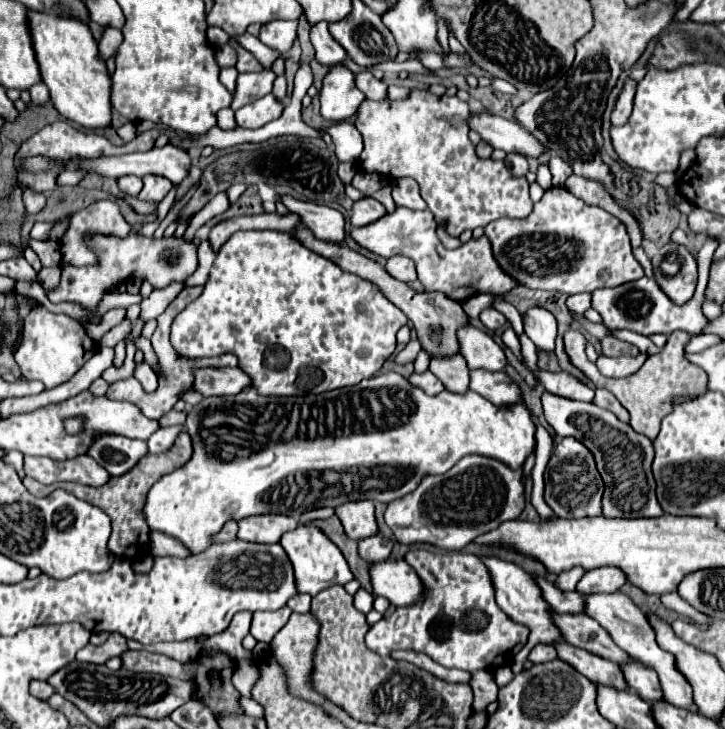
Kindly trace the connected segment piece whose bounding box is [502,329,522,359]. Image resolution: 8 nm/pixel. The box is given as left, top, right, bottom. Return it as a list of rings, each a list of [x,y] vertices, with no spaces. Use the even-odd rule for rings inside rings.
[[[506,329],[506,331],[502,333],[502,341],[504,341],[504,345],[506,345],[506,347],[510,347],[512,351],[516,351],[516,357],[518,357],[518,359],[522,359],[522,357],[520,357],[520,353],[518,353],[518,351],[520,351],[520,341],[518,341],[518,337],[516,337],[514,329]]]

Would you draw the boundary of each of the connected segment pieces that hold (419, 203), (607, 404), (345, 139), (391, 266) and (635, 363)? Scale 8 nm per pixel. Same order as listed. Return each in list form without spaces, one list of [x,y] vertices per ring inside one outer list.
[[[394,179],[392,197],[396,205],[402,205],[408,209],[426,209],[426,201],[422,199],[418,191],[418,183],[414,183],[414,179]]]
[[[602,388],[596,389],[595,396],[593,399],[593,404],[595,404],[598,407],[611,411],[612,413],[614,413],[614,415],[620,417],[620,420],[622,422],[625,423],[629,422],[630,416],[628,411],[608,390]]]
[[[342,121],[342,123],[334,123],[326,129],[334,141],[334,147],[336,147],[336,157],[344,163],[344,161],[350,161],[350,163],[356,163],[360,153],[362,153],[362,135],[360,131],[348,123],[348,121]]]
[[[390,257],[386,261],[386,271],[398,279],[398,281],[414,281],[416,279],[416,267],[414,267],[414,261],[408,259],[408,257]]]
[[[640,353],[638,357],[616,357],[616,359],[600,355],[598,361],[596,361],[596,365],[598,365],[600,373],[606,375],[606,377],[628,377],[628,375],[632,375],[644,361],[646,361],[646,355],[642,355],[642,353]]]

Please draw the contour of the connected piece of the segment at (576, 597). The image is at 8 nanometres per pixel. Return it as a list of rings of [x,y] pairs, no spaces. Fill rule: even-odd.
[[[538,579],[538,585],[544,593],[544,599],[550,603],[552,609],[556,609],[556,613],[570,613],[570,615],[578,615],[584,613],[582,611],[582,595],[576,591],[558,591],[552,583],[548,583],[546,579]]]

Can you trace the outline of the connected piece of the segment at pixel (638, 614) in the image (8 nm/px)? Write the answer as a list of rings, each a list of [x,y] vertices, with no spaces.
[[[622,593],[588,595],[586,597],[586,615],[596,619],[610,633],[614,643],[620,649],[624,649],[632,659],[638,659],[638,663],[642,663],[658,673],[660,683],[662,683],[662,691],[664,691],[664,699],[668,703],[682,707],[682,709],[688,709],[688,711],[696,711],[696,705],[692,701],[692,687],[690,687],[688,679],[684,679],[684,675],[678,671],[678,667],[674,663],[674,655],[670,655],[668,651],[658,647],[656,635],[654,635],[654,629],[652,629],[648,617],[632,603],[630,597],[626,597]]]

